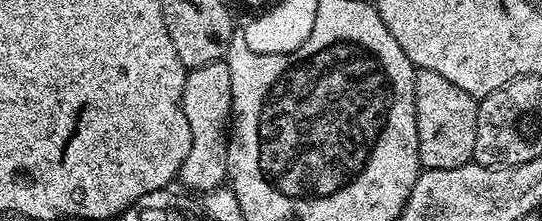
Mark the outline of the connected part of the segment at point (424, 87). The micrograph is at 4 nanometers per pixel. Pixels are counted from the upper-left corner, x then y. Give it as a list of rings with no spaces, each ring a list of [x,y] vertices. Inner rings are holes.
[[[419,70],[414,79],[414,111],[418,123],[418,155],[424,169],[453,169],[472,161],[474,135],[478,131],[478,101],[462,87],[454,87],[450,79],[442,79],[438,71]]]

